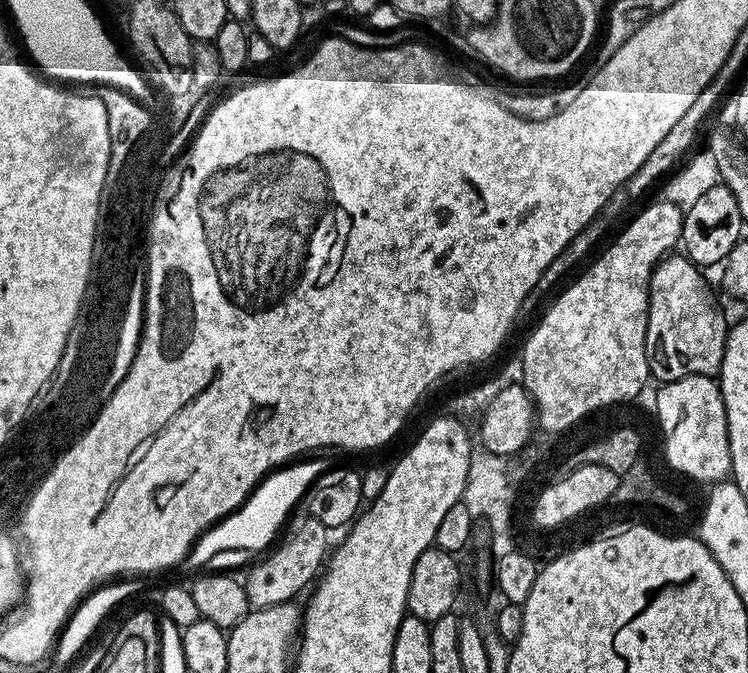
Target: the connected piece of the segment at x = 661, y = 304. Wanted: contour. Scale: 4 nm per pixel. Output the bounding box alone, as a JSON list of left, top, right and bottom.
[646,254,730,385]

